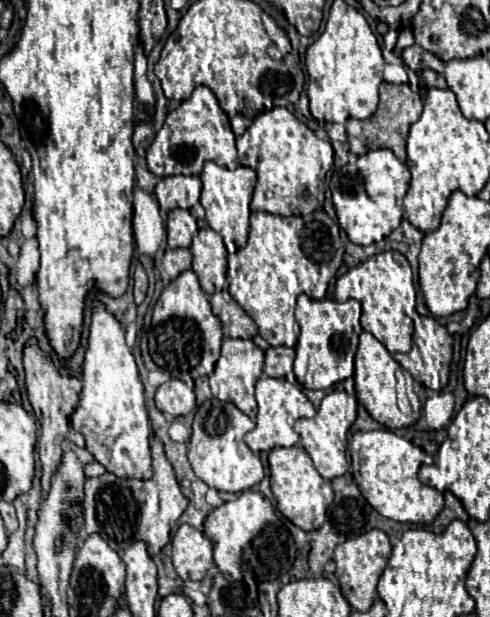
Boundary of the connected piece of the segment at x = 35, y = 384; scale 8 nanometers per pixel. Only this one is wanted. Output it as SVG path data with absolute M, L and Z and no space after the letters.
M30 340L24 348L24 370L26 370L26 390L28 390L28 400L34 408L34 416L40 422L40 438L38 438L38 454L40 454L40 464L42 464L42 478L40 478L40 496L44 498L50 488L50 480L56 472L56 468L62 462L64 450L62 442L70 440L76 446L84 446L84 438L72 428L70 418L72 412L78 408L80 402L80 392L82 392L82 382L80 378L66 378L60 376L54 364L42 354L42 350L36 346L36 340Z

